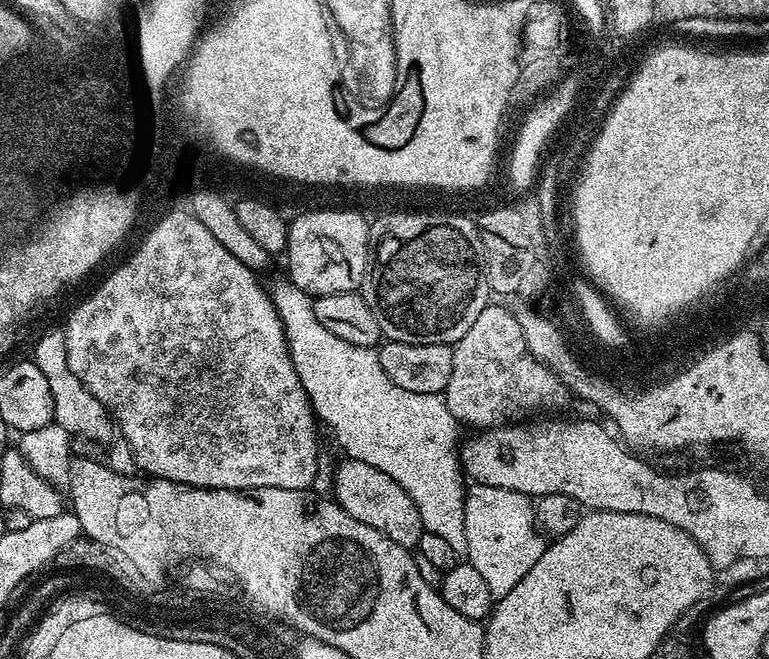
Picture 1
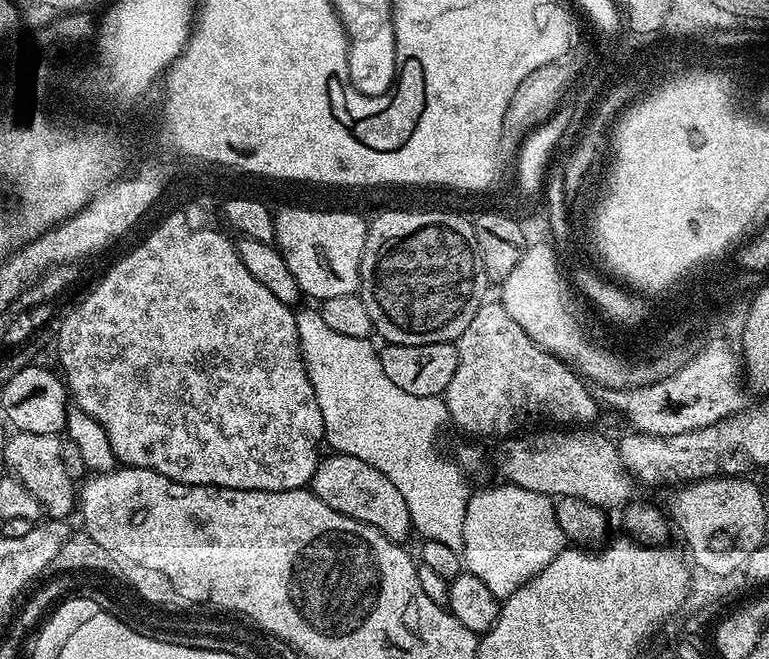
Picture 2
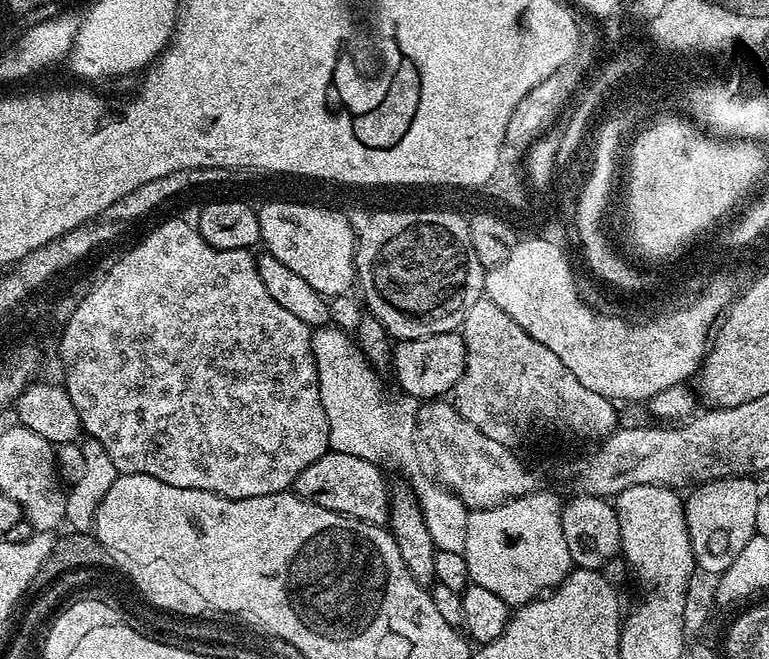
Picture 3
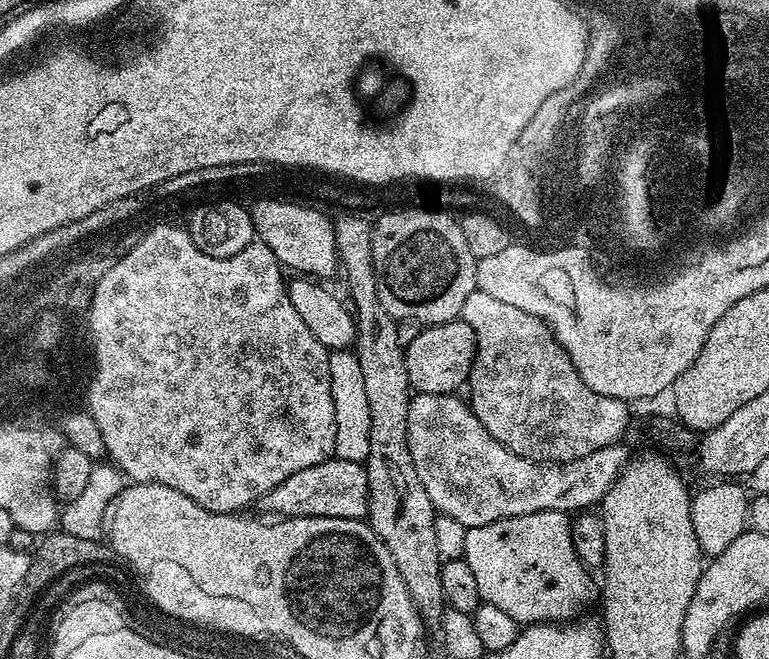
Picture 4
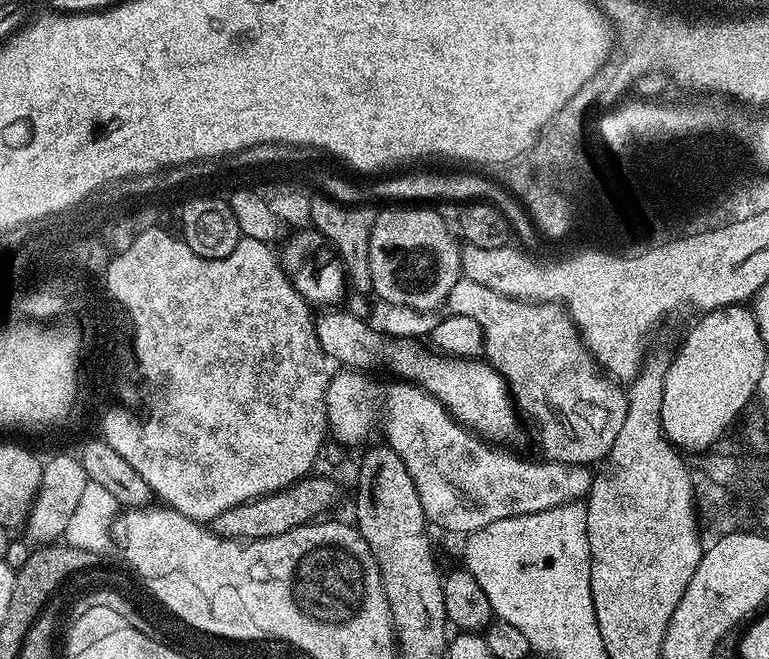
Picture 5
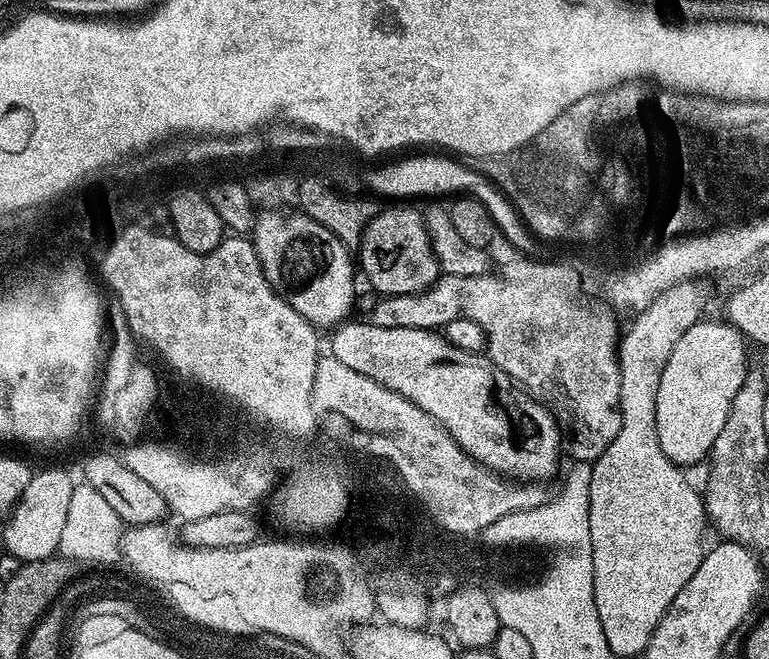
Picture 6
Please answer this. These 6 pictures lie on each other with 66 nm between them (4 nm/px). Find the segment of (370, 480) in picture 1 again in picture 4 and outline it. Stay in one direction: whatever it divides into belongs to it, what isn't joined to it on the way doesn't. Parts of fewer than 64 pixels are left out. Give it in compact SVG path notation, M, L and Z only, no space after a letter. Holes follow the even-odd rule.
M329 458L318 462L318 466L306 466L306 470L290 474L290 478L274 486L274 490L266 490L266 494L256 500L254 508L264 518L313 516L364 520L368 515L368 483L364 465L359 460Z

